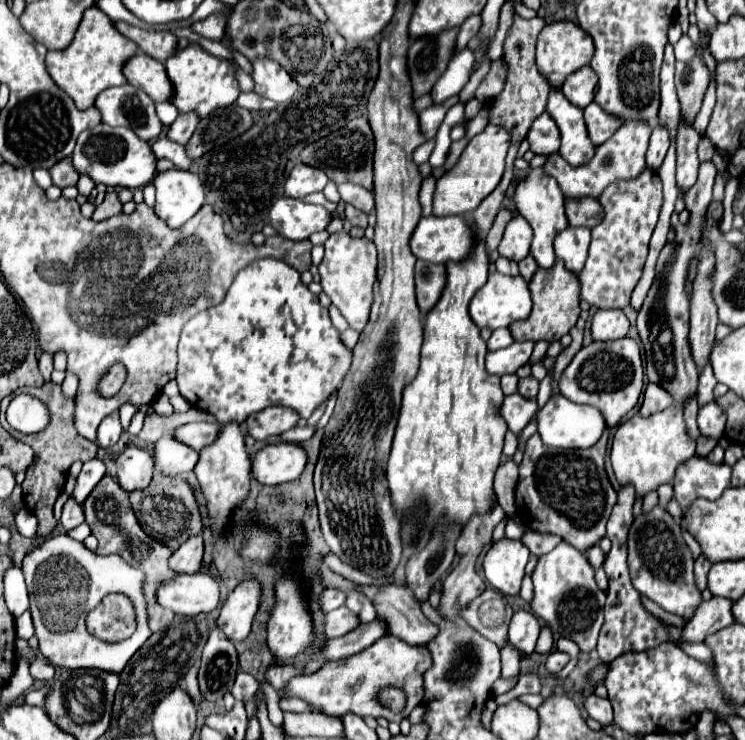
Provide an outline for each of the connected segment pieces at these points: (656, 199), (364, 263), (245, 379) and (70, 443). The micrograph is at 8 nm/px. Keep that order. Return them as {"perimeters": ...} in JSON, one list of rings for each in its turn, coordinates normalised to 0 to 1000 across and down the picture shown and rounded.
{"perimeters":[[[[867,226],[856,239],[819,247],[803,266],[811,282],[811,299],[795,307],[795,326],[784,364],[779,366],[781,404],[803,418],[838,418],[846,412],[846,399],[862,374],[870,347],[870,328],[889,280],[886,239]]],[[[464,312],[448,315],[440,320],[440,326],[435,328],[438,342],[432,355],[427,358],[430,364],[430,385],[435,391],[435,396],[443,401],[446,412],[454,415],[454,420],[459,423],[459,428],[467,434],[470,445],[486,450],[486,445],[491,442],[494,431],[497,431],[497,415],[502,409],[502,399],[499,399],[499,388],[505,380],[505,334],[499,326],[494,323],[472,323]]],[[[346,350],[344,355],[338,355],[338,358],[333,358],[330,364],[319,366],[319,372],[317,372],[317,377],[314,377],[311,388],[306,391],[306,396],[303,396],[303,401],[301,401],[301,407],[298,407],[295,412],[287,412],[287,415],[282,415],[282,418],[277,418],[277,420],[268,420],[266,426],[260,426],[260,428],[247,439],[247,447],[244,447],[244,455],[242,455],[242,466],[239,466],[239,507],[236,507],[236,515],[239,515],[239,523],[242,523],[244,536],[247,536],[258,550],[285,558],[285,561],[293,566],[295,574],[298,574],[298,572],[301,572],[301,574],[303,574],[303,572],[319,572],[319,574],[325,574],[336,561],[341,561],[341,558],[346,558],[346,555],[352,555],[352,553],[357,553],[357,550],[362,550],[362,547],[381,547],[381,550],[389,550],[389,553],[400,555],[403,564],[413,566],[413,564],[421,558],[421,553],[424,553],[430,545],[435,545],[435,542],[443,536],[443,531],[446,531],[448,526],[454,526],[454,520],[459,518],[462,507],[467,504],[470,491],[472,491],[472,474],[467,474],[467,472],[459,466],[456,450],[454,450],[454,445],[446,439],[443,426],[440,426],[440,418],[432,415],[430,407],[427,407],[427,399],[419,399],[419,396],[413,393],[413,388],[403,380],[403,369],[392,366],[389,358],[376,355],[376,353],[370,353],[370,350]]],[[[62,515],[56,523],[40,526],[38,531],[48,534],[51,539],[59,539],[59,545],[64,545],[64,553],[67,553],[67,561],[70,561],[70,572],[59,582],[48,585],[48,588],[32,588],[32,585],[27,585],[21,580],[16,580],[13,585],[24,596],[32,596],[32,599],[38,599],[46,607],[48,626],[35,634],[35,647],[30,650],[32,680],[38,685],[38,691],[43,696],[48,696],[48,701],[51,701],[48,726],[64,726],[70,720],[70,715],[75,712],[75,701],[70,696],[70,682],[72,682],[75,672],[83,666],[83,661],[86,661],[94,628],[99,623],[118,623],[118,620],[129,618],[132,604],[123,596],[113,593],[102,582],[102,577],[99,577],[99,547],[102,547],[102,542],[94,539],[94,536],[86,536],[81,520],[75,520],[70,515]]]]}

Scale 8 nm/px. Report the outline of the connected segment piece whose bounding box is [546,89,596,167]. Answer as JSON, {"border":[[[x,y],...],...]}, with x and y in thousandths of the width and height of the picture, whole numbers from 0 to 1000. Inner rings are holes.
{"border":[[[741,120],[738,131],[736,131],[733,150],[741,155],[741,161],[746,164],[749,174],[754,180],[752,209],[768,226],[779,226],[779,223],[792,220],[792,215],[797,212],[800,196],[795,196],[795,191],[789,185],[781,147],[762,139],[762,134],[752,123]],[[795,199],[797,199],[797,204],[795,204]]]}

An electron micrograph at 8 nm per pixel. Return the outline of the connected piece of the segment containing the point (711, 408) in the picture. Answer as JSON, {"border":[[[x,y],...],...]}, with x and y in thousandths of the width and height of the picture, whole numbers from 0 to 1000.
{"border":[[[953,542],[940,550],[937,555],[937,580],[948,591],[966,593],[972,588],[972,574],[974,574],[974,561],[969,550],[961,542]]]}

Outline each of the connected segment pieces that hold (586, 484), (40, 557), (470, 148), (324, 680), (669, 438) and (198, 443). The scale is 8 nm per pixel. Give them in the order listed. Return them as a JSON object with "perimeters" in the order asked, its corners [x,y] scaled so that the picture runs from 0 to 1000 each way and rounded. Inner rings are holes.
{"perimeters":[[[[811,582],[811,588],[805,591],[805,596],[797,604],[773,607],[773,609],[736,604],[728,599],[725,588],[714,588],[709,593],[706,609],[703,609],[703,623],[698,628],[698,647],[695,647],[695,658],[693,658],[693,693],[709,715],[722,718],[722,720],[749,723],[781,747],[787,747],[792,739],[805,734],[805,728],[813,723],[813,704],[827,680],[827,664],[824,664],[824,658],[813,642],[813,631],[811,631],[813,599],[816,599],[816,582]]],[[[91,723],[64,726],[46,745],[40,745],[30,758],[30,772],[35,780],[40,801],[40,823],[46,836],[48,861],[54,866],[54,882],[72,899],[89,904],[134,904],[145,909],[161,909],[174,888],[193,872],[204,858],[199,847],[196,815],[191,804],[183,804],[183,788],[193,785],[193,774],[161,755],[158,750],[134,753],[94,728]],[[145,801],[166,801],[180,809],[183,823],[183,855],[166,869],[134,869],[134,864],[118,858],[113,836]]],[[[655,169],[647,180],[634,185],[626,201],[620,204],[615,220],[585,247],[583,291],[631,291],[647,274],[647,269],[655,266],[671,247],[682,199],[685,182],[682,177],[677,177],[677,172],[668,169]]],[[[518,858],[515,864],[507,864],[502,872],[497,872],[494,877],[478,885],[467,885],[448,896],[446,893],[435,896],[430,907],[416,909],[411,915],[395,915],[381,942],[403,942],[416,953],[430,953],[438,966],[448,966],[448,969],[456,969],[462,964],[475,964],[481,969],[491,969],[491,966],[518,969],[521,974],[534,977],[540,974],[540,969],[548,969],[556,955],[566,950],[569,945],[569,918],[566,915],[569,915],[569,907],[574,907],[577,901],[580,901],[580,885],[574,877],[553,874],[529,858]],[[515,926],[540,926],[542,928],[548,939],[542,964],[532,966],[505,947],[505,939]]],[[[902,547],[894,555],[883,555],[872,564],[862,564],[854,558],[835,574],[830,574],[821,596],[821,631],[832,655],[848,653],[854,658],[854,669],[862,672],[875,661],[883,661],[889,653],[899,653],[905,647],[905,636],[913,626],[926,620],[934,612],[934,596],[923,588],[915,550]]],[[[252,572],[252,574],[244,574],[234,582],[236,593],[252,599],[258,607],[268,609],[271,604],[287,599],[290,588],[295,585],[295,577],[293,572]]]]}

